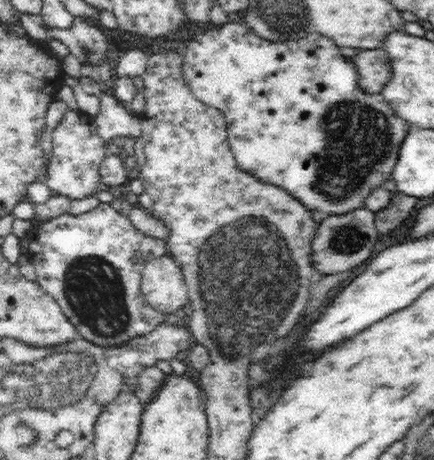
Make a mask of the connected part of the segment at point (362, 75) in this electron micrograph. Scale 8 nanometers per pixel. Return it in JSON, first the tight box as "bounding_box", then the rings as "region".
{"bounding_box":[350,48,391,93],"region":[[[380,48],[358,51],[350,58],[358,74],[358,87],[366,93],[381,93],[391,76],[390,62]]]}

